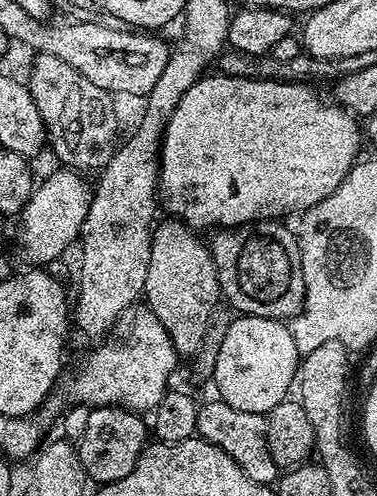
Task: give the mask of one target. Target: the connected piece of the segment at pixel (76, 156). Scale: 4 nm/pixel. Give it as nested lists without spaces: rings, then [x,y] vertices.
[[[40,53],[36,55],[27,85],[48,130],[48,149],[53,149],[54,156],[61,161],[58,163],[72,171],[103,171],[118,141],[114,95],[99,88],[99,84],[91,84],[83,72],[75,72],[59,56]]]

